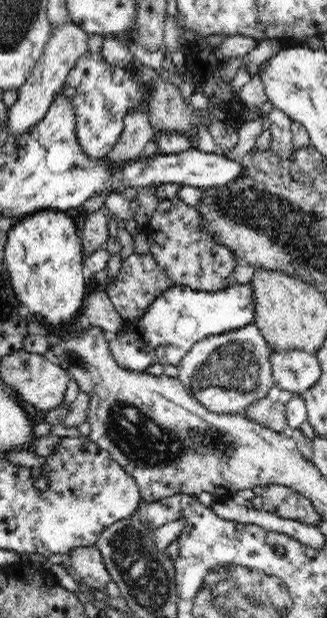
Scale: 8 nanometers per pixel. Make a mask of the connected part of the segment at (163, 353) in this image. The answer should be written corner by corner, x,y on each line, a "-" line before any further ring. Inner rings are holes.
232,283
217,292
173,285
150,304
139,320
126,321
125,332
109,339
109,350
120,367
136,373
144,372
156,362
177,366
196,342
254,324
254,310
254,291
250,283

